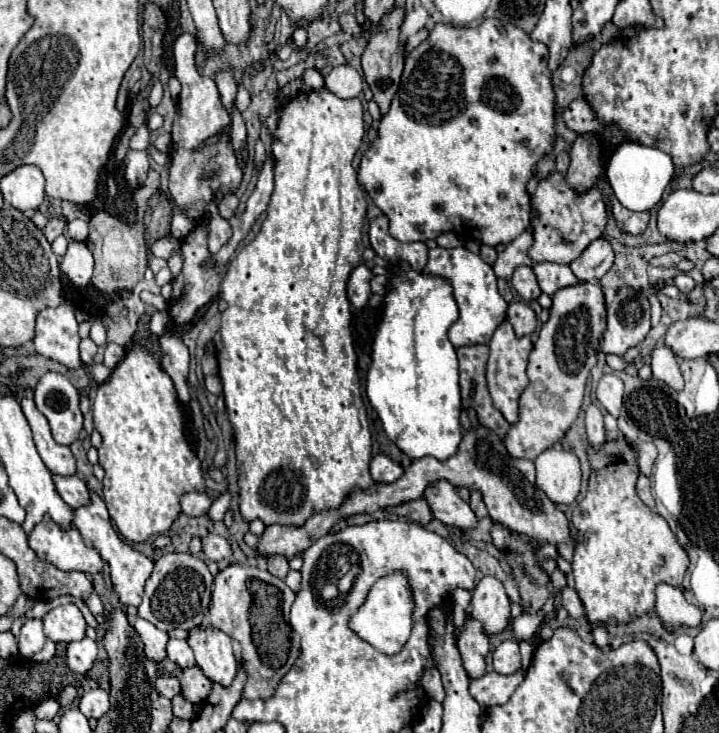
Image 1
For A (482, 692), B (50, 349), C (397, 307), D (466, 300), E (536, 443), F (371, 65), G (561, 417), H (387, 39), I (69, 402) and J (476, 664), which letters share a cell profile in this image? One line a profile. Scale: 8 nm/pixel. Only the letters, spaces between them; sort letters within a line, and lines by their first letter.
A
B
C
D
E G
F H
I
J

